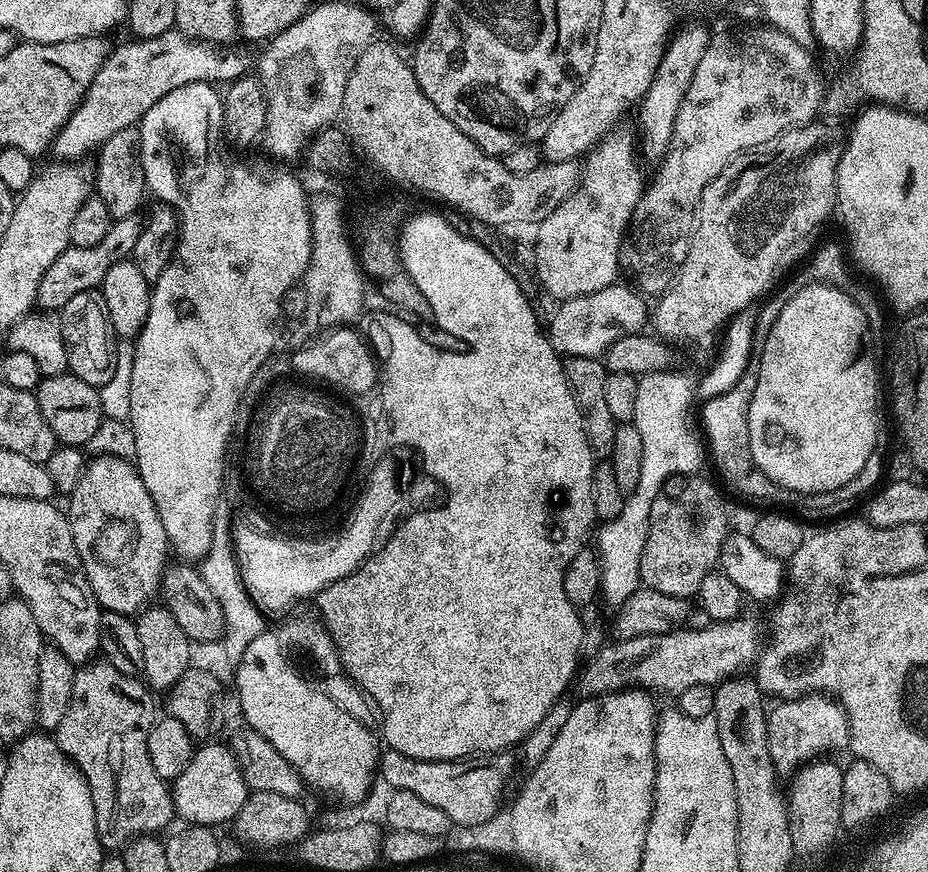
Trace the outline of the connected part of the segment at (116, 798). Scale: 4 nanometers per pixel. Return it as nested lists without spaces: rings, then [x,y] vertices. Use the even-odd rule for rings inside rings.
[[[103,658],[93,659],[77,667],[66,714],[62,714],[62,722],[58,722],[54,730],[56,744],[76,763],[76,768],[90,786],[100,847],[105,850],[123,849],[129,840],[143,834],[159,833],[159,828],[174,820],[169,785],[154,774],[154,766],[150,766],[150,754],[146,750],[146,738],[154,719],[151,695],[153,693],[137,677],[123,676]]]

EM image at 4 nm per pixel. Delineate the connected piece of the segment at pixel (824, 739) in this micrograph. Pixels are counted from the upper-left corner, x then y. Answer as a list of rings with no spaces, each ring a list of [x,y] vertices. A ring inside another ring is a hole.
[[[809,694],[795,698],[784,698],[776,709],[768,712],[768,746],[770,758],[777,773],[795,773],[809,762],[827,757],[828,752],[845,751],[848,748],[848,719],[835,700],[823,694]]]

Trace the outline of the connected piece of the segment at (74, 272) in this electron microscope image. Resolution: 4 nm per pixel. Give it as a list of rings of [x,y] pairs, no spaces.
[[[141,211],[128,214],[125,218],[113,221],[106,237],[92,247],[69,246],[66,251],[50,264],[36,290],[37,305],[43,311],[56,312],[64,307],[74,294],[93,291],[103,285],[105,276],[111,266],[118,261],[129,259],[134,246],[138,244],[139,235],[144,229],[145,215]]]

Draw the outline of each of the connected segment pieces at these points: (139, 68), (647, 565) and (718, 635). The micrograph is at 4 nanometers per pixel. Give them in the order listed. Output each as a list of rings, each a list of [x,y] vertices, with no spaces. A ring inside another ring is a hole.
[[[177,30],[158,34],[158,38],[132,38],[129,41],[129,44],[109,51],[98,74],[94,74],[94,82],[90,82],[86,94],[80,99],[80,105],[57,132],[54,141],[54,152],[60,155],[57,157],[72,158],[75,152],[99,149],[110,134],[139,125],[146,110],[150,110],[158,98],[166,98],[170,90],[178,90],[178,86],[199,80],[220,86],[246,72],[244,60],[238,53],[227,53],[225,47],[192,40]]]
[[[700,474],[670,477],[662,486],[662,490],[658,490],[658,498],[654,498],[654,506],[650,506],[650,522],[648,523],[648,533],[646,534],[646,546],[642,550],[642,562],[640,563],[640,583],[645,588],[658,590],[658,594],[670,594],[674,598],[682,598],[683,600],[695,597],[702,578],[713,571],[714,565],[719,561],[720,546],[729,534],[730,525],[728,525],[728,516],[724,513],[724,504],[720,501],[720,496],[716,493],[715,486],[710,481],[703,480],[702,477],[703,475]]]
[[[744,619],[715,621],[702,629],[690,629],[682,626],[658,635],[640,635],[638,638],[617,639],[610,644],[605,643],[600,651],[586,662],[588,664],[585,668],[583,665],[581,669],[576,680],[579,695],[583,699],[588,699],[592,696],[603,696],[639,688],[650,692],[660,690],[670,693],[670,696],[677,696],[687,687],[702,684],[715,685],[721,679],[735,675],[738,668],[746,663],[749,665],[757,655],[760,637],[758,638],[755,626]]]

